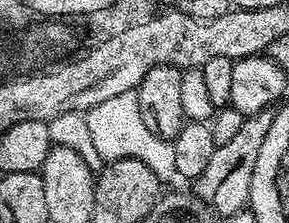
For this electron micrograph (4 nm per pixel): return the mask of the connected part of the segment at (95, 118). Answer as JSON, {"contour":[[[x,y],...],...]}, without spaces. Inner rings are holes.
{"contour":[[[136,90],[121,93],[120,96],[111,97],[108,101],[101,102],[101,104],[86,112],[85,116],[93,144],[104,162],[135,159],[143,161],[149,169],[153,169],[154,175],[164,186],[174,186],[180,180],[177,173],[177,164],[174,163],[172,142],[155,135],[145,125],[145,121],[141,118]]]}

